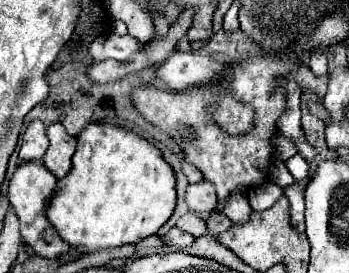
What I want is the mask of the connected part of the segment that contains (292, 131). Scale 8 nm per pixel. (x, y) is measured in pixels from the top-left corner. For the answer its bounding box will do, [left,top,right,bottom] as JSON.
[278,79,310,145]

